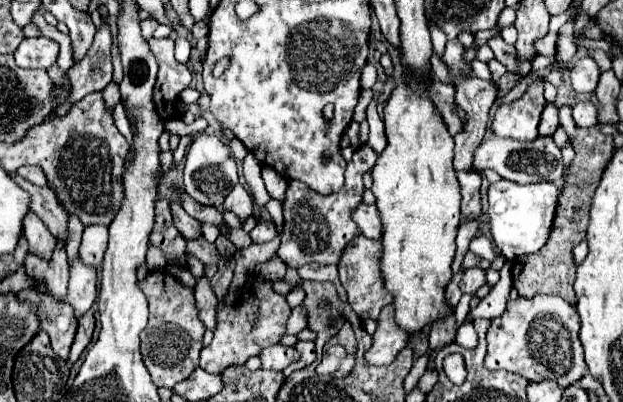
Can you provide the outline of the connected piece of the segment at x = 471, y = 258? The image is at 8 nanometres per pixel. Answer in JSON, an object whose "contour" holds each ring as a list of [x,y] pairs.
{"contour":[[[468,251],[468,253],[465,255],[461,269],[466,269],[472,268],[472,267],[478,267],[484,271],[486,271],[490,267],[491,263],[488,262],[487,260],[477,256],[471,251]]]}

